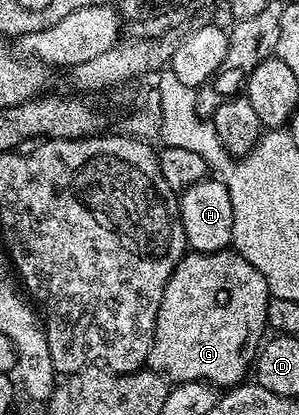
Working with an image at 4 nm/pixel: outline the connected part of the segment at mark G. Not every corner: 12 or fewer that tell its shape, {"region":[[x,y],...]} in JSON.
{"region":[[234,249],[184,253],[146,365],[172,383],[248,377],[267,281]]}

